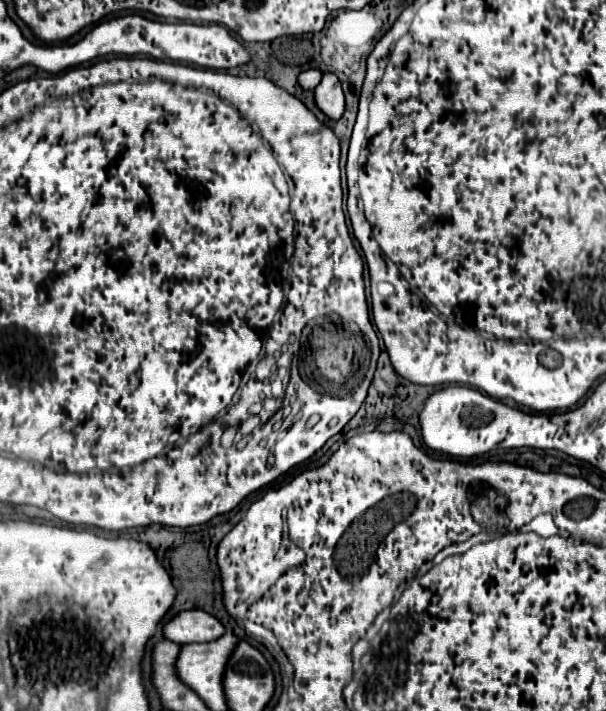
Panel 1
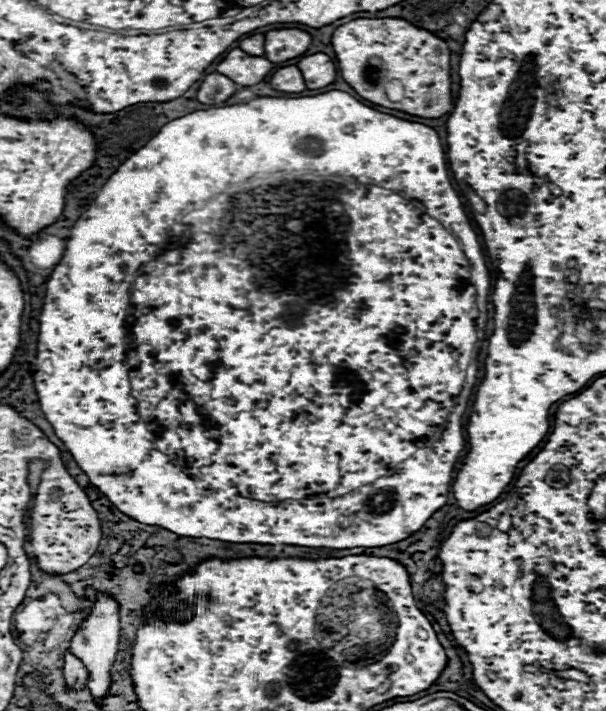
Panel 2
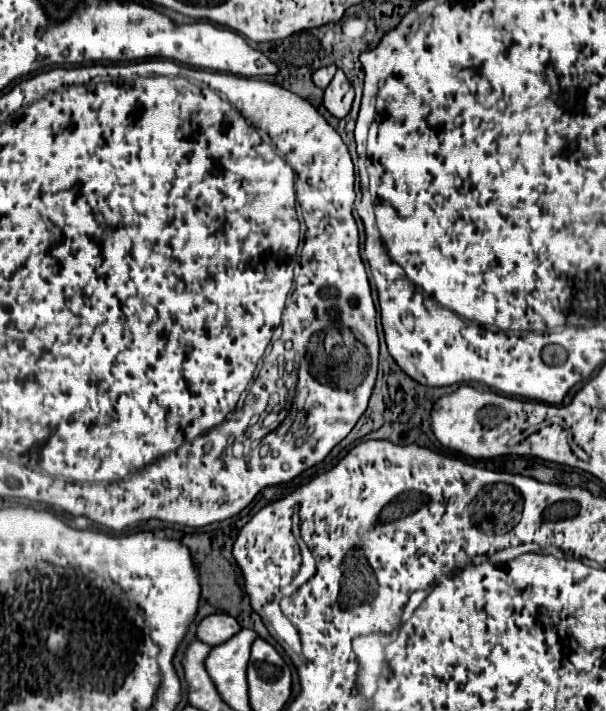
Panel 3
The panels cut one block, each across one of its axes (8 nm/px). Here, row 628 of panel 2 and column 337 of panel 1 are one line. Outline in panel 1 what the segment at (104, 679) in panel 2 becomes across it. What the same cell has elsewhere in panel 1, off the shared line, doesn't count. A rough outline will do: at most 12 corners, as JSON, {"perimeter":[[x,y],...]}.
{"perimeter":[[328,72],[314,90],[318,108],[338,120],[344,114],[344,92]]}

